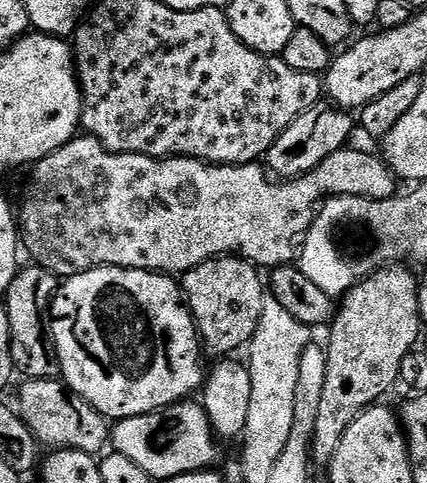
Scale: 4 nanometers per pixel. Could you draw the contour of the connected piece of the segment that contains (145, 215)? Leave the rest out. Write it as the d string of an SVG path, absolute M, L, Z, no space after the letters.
M77 136L69 140L57 152L45 156L40 162L30 167L31 179L27 182L27 191L23 194L23 207L17 210L17 225L21 235L21 246L34 265L53 272L56 278L66 280L77 276L81 272L89 272L98 266L116 266L126 270L151 270L154 274L169 274L182 276L188 270L197 268L201 263L208 262L210 258L234 256L243 258L256 267L274 268L294 263L297 258L297 247L302 243L307 229L313 224L317 207L328 198L340 198L341 196L357 196L369 200L389 200L396 197L397 179L395 173L387 167L386 162L378 153L366 154L363 150L351 150L344 148L325 156L316 170L310 170L299 178L287 181L272 180L268 171L262 165L249 166L217 166L209 162L201 162L198 158L150 158L144 154L114 154L107 150L100 142L90 136Z

